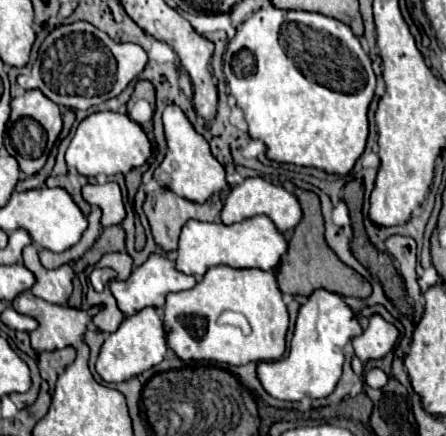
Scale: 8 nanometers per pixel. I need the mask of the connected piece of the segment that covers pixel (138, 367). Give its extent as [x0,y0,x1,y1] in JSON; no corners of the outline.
[96,308,168,384]

